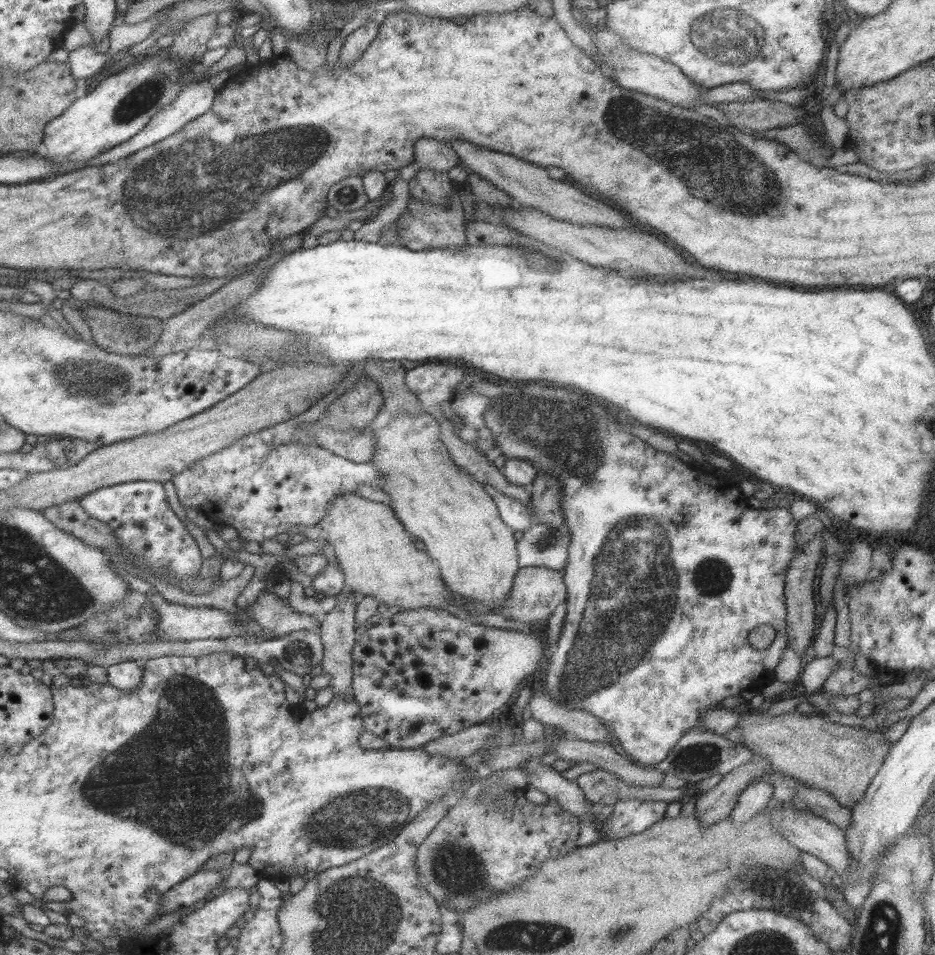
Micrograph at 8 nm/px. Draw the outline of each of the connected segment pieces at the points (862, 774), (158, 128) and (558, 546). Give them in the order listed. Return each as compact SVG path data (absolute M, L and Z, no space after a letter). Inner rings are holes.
M747 703L735 711L738 713L736 727L742 736L742 743L738 744L766 758L773 771L826 790L839 806L849 810L860 800L893 744L885 741L876 729L845 726L808 713L788 711L769 716L764 712L755 713Z
M209 80L204 82L195 82L181 89L181 92L177 95L177 98L167 104L163 109L159 110L141 130L134 134L131 138L120 142L110 149L104 150L99 154L93 156L92 159L84 160L83 162L76 164L76 169L85 168L87 166L97 166L107 164L109 162L115 162L120 158L125 158L129 154L133 154L136 150L141 150L146 146L153 145L154 142L159 142L168 136L171 136L174 132L177 132L183 125L192 122L195 118L201 116L211 108L213 97L217 91L212 88Z
M542 523L529 526L516 542L519 567L544 567L562 571L567 562L567 550L571 535L567 529L548 529Z

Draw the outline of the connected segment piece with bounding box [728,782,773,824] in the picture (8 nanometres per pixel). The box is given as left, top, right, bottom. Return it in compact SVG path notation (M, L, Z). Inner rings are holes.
M766 782L745 787L738 796L733 810L728 814L733 824L747 822L755 813L761 812L772 800L773 787Z

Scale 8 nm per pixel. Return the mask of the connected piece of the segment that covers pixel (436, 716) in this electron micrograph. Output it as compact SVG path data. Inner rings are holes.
M435 607L399 610L395 614L384 614L377 623L357 635L354 641L355 644L351 652L353 672L351 694L358 702L363 728L370 733L376 734L384 741L387 741L389 747L395 747L396 749L416 749L435 738L455 734L457 731L463 730L468 726L489 721L491 714L497 708L501 708L511 698L511 694L515 690L519 690L521 680L527 678L527 676L531 676L537 670L539 660L544 655L543 642L541 642L541 638L533 630L530 632L522 632L493 626L482 626L481 624L457 618L457 616L448 613L447 610Z

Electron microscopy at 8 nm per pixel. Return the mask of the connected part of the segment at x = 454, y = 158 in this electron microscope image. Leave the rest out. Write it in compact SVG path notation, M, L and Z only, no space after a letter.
M421 137L414 142L413 165L417 168L448 172L455 165L461 165L458 156L445 142Z

